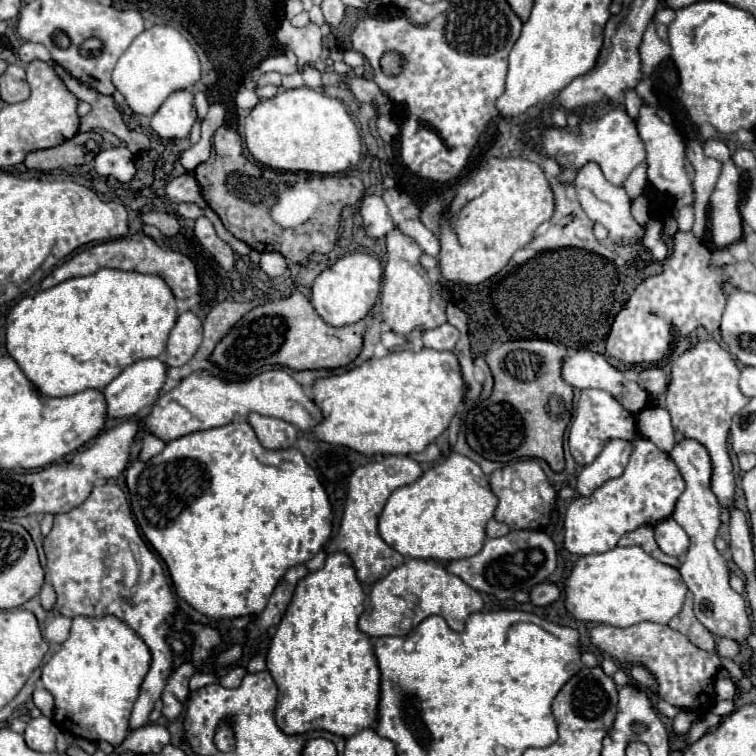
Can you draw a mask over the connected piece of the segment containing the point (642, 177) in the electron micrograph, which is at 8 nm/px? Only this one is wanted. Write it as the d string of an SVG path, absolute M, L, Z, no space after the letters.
M641 163L639 167L635 167L631 171L631 175L623 183L623 187L625 187L625 191L627 191L629 197L635 197L635 195L641 195L643 193L645 183L647 183L647 163Z

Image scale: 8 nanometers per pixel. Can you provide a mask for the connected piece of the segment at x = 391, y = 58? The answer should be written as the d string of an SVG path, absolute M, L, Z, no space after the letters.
M389 51L381 57L381 69L385 75L399 75L403 69L403 57L395 51Z

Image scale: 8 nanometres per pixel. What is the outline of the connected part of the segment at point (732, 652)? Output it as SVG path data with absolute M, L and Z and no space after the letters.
M717 639L717 653L721 657L735 657L739 653L739 645L733 639Z

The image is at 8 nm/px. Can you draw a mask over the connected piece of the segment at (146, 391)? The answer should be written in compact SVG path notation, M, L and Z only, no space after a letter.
M145 359L127 367L101 391L107 401L107 417L123 419L151 407L165 381L165 373L165 365L159 359Z

